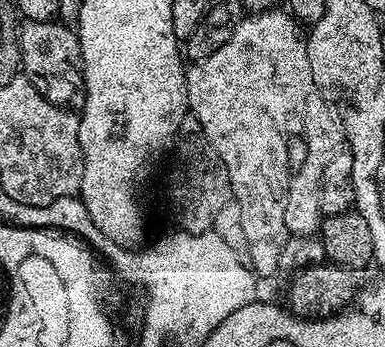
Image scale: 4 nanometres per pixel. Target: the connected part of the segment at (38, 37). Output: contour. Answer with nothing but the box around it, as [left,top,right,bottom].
[18,20,86,108]

